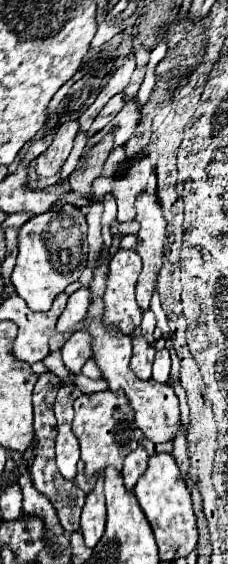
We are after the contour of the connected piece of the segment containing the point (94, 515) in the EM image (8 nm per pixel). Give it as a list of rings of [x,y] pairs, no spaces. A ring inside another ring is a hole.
[[[100,475],[94,490],[86,496],[86,504],[82,510],[82,534],[88,548],[94,548],[102,538],[106,526],[106,514],[104,477]]]

